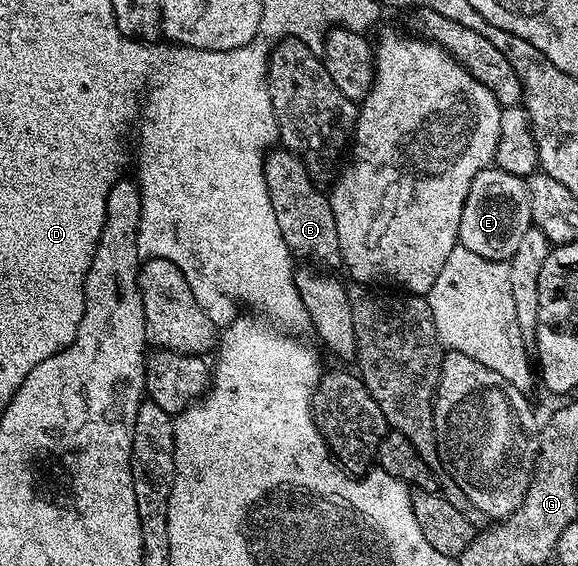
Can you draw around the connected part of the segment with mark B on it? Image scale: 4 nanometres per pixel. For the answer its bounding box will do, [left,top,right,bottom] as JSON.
[264,149,342,269]

